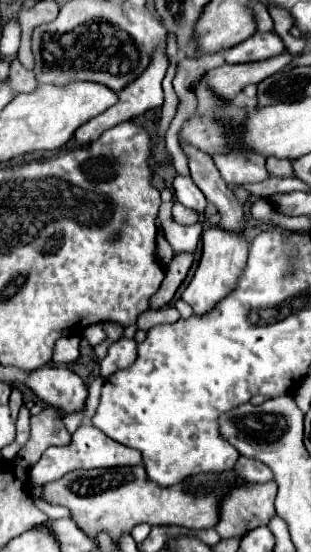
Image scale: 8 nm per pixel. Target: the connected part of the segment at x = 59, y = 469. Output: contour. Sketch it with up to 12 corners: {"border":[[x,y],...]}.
{"border":[[80,425],[70,445],[50,447],[30,471],[46,485],[74,469],[142,465],[94,425]]}

